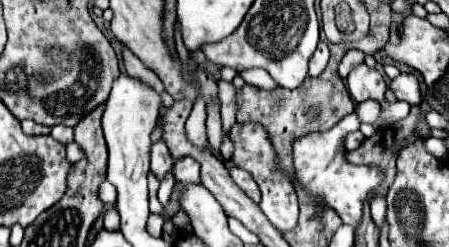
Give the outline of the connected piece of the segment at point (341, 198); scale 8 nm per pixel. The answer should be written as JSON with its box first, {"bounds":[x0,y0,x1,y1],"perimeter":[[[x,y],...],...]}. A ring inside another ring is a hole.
{"bounds":[294,113,383,229],"perimeter":[[[350,113],[330,131],[306,135],[294,143],[294,169],[296,169],[300,183],[312,195],[322,197],[332,209],[336,209],[340,219],[344,223],[352,225],[354,229],[360,225],[362,205],[364,205],[368,193],[376,191],[383,179],[383,172],[376,166],[352,165],[346,161],[344,139],[348,133],[356,131],[358,127],[360,127],[358,115]]]}

